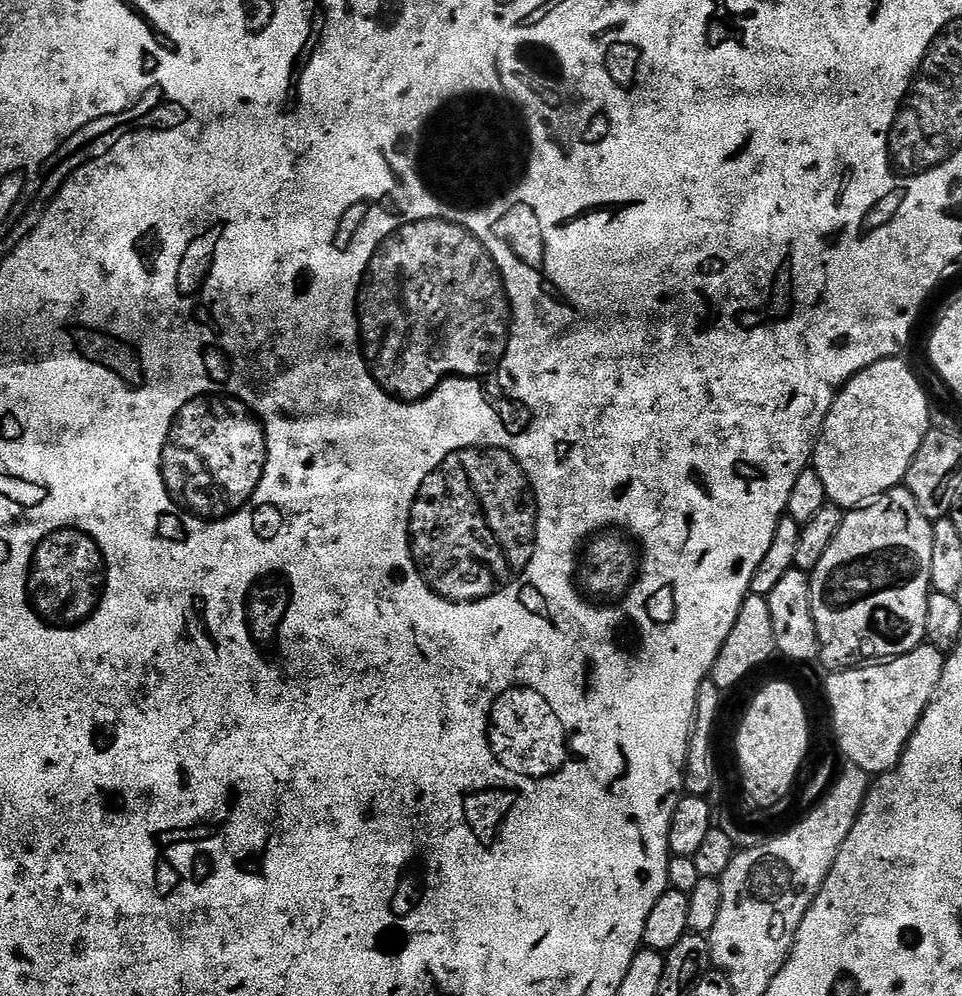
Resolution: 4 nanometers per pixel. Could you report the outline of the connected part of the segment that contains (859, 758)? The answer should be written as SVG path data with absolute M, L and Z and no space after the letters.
M923 643L914 650L901 656L894 656L883 662L865 663L865 672L846 672L845 676L836 676L828 683L828 693L832 708L836 708L836 728L844 752L848 752L851 761L869 774L883 774L892 771L900 761L908 739L914 734L926 706L936 693L938 682L944 673L945 653L934 650L934 646Z

